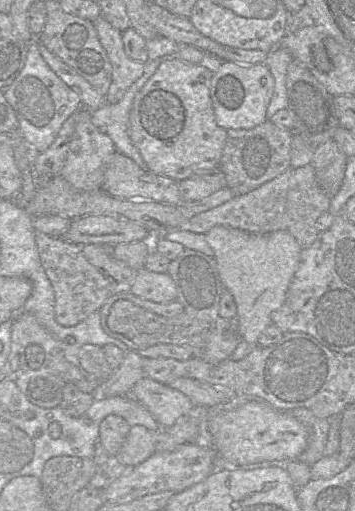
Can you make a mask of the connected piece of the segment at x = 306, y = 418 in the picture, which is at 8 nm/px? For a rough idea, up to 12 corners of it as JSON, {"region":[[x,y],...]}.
{"region":[[303,407],[291,414],[308,431],[296,459],[312,466],[323,457],[330,421]]}

